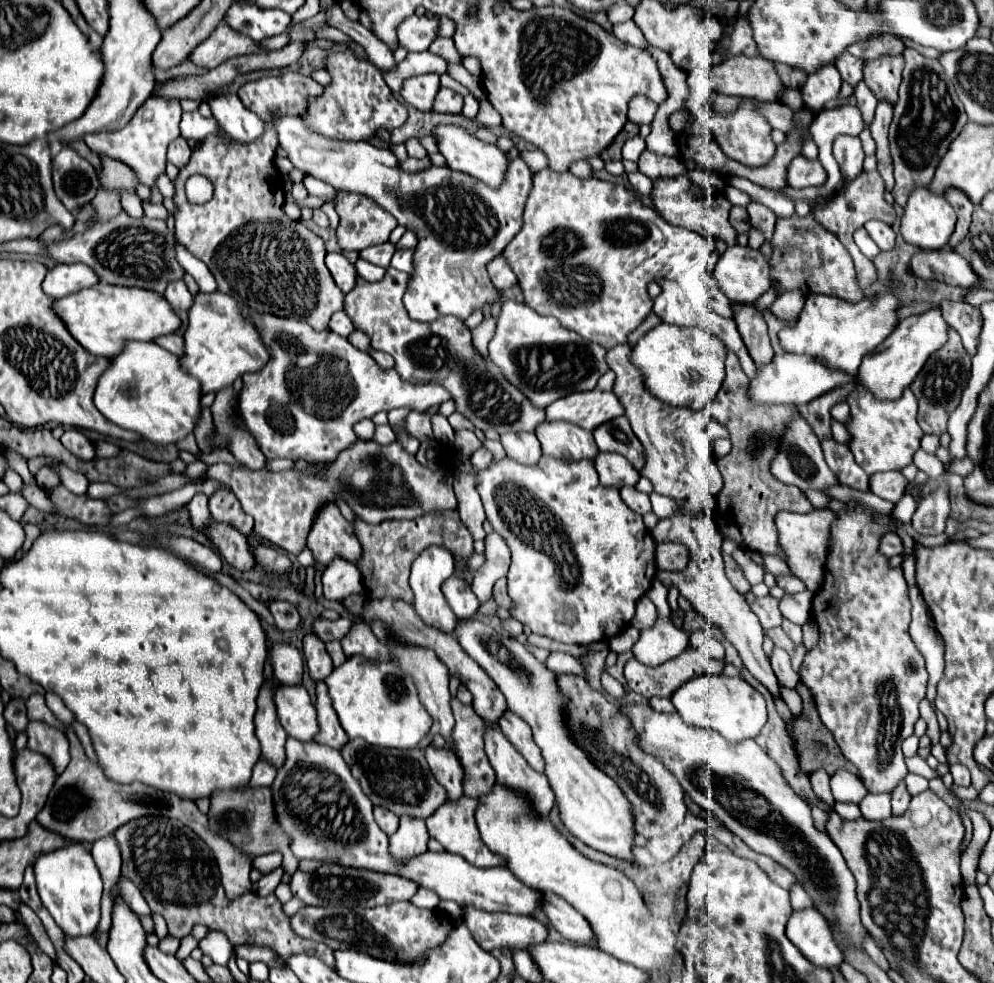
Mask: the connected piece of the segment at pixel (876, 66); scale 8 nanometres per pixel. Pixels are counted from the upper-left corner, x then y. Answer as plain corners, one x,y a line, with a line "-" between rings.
885,54
875,60
865,60
863,80
867,82
867,86
871,86
877,98
887,98
893,104
901,82
901,70
903,70
903,56

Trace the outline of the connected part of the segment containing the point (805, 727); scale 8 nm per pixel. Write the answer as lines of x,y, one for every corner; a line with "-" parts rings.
799,684
797,692
803,698
803,716
793,720
791,736
801,758
801,768
805,768
807,772
825,768
829,774
833,774
835,770
849,770
857,774
855,766
841,754
833,734
823,726
809,688
805,684

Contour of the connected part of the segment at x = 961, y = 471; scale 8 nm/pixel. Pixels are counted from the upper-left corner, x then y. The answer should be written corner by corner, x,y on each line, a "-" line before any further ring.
966,457
962,460
953,461
948,465
948,470
951,473
965,477
967,476
967,472
971,472
971,460

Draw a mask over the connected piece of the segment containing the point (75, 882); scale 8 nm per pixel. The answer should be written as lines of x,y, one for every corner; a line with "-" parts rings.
67,844
51,854
43,854
35,866
37,892
41,896
43,906
49,910
57,926
65,932
67,938
75,936
91,936
99,924
101,914
101,892
103,880
101,872
93,860
93,854
83,844

